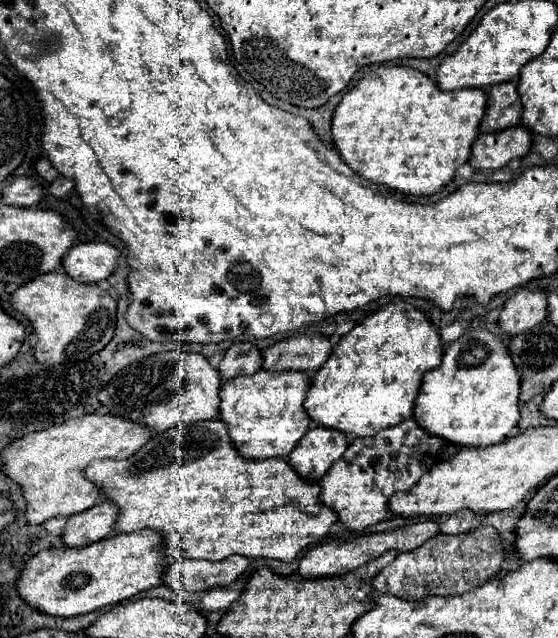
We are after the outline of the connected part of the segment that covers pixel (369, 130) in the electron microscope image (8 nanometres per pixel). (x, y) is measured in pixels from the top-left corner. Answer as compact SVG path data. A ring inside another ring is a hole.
M379 66L367 72L335 108L331 134L347 166L361 178L385 184L409 196L437 194L455 178L459 166L469 162L471 144L479 136L479 124L487 110L487 92L483 88L463 88L445 92L427 74L405 66Z

